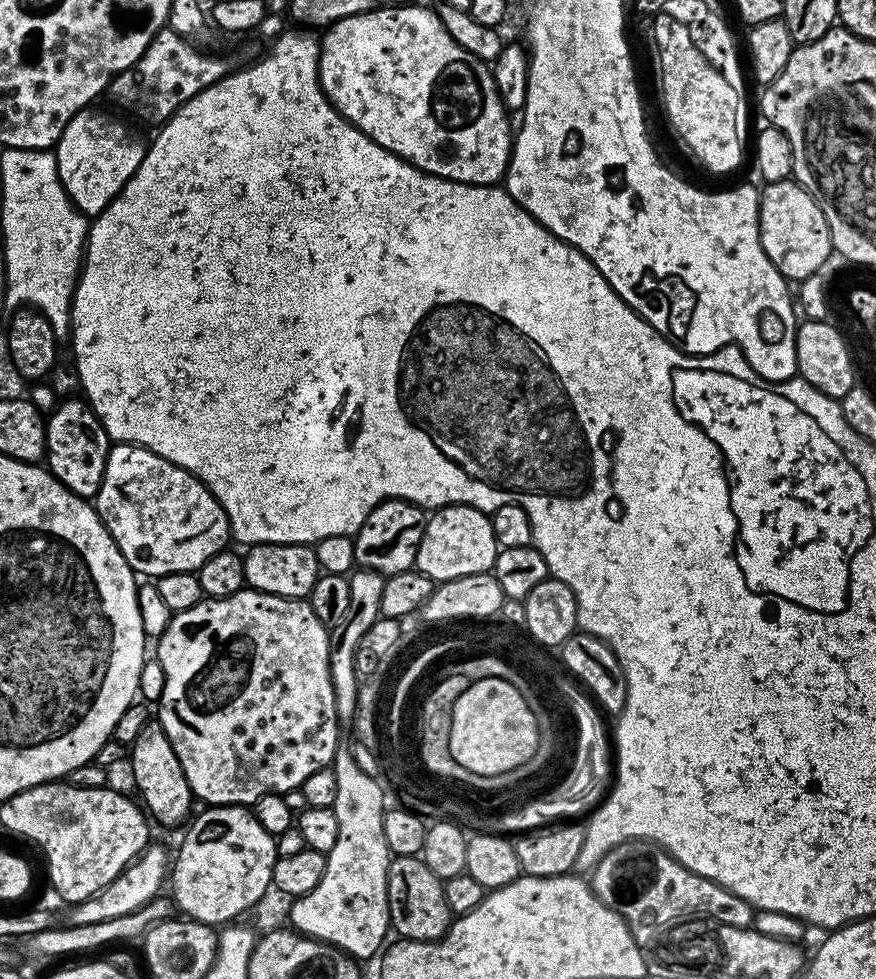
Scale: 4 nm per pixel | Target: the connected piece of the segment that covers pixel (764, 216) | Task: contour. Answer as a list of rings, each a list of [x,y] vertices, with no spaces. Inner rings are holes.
[[[792,178],[774,180],[763,185],[760,192],[760,241],[763,242],[768,257],[781,272],[792,272],[796,278],[819,269],[820,260],[833,255],[832,239],[828,233],[828,223],[820,205],[802,185]]]

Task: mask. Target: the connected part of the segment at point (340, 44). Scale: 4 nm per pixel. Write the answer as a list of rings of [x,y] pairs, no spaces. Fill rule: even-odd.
[[[408,4],[405,8],[377,6],[371,12],[342,18],[337,24],[328,25],[320,40],[320,85],[324,93],[328,95],[328,101],[347,118],[348,123],[365,132],[371,140],[378,142],[378,146],[390,150],[396,156],[401,156],[415,168],[429,172],[432,176],[441,176],[443,180],[457,180],[463,184],[499,185],[505,179],[508,162],[512,158],[514,128],[513,125],[512,128],[508,125],[510,116],[500,101],[500,95],[496,89],[497,77],[492,77],[492,72],[488,68],[491,67],[485,61],[479,60],[477,56],[458,46],[458,42],[449,32],[448,25],[442,16],[440,18],[438,13],[431,12],[428,8],[419,8],[416,4]]]

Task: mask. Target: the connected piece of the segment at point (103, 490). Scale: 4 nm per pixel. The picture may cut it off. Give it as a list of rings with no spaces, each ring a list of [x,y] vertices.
[[[116,442],[109,447],[106,470],[94,497],[94,507],[132,571],[144,578],[179,572],[199,573],[201,566],[214,558],[214,554],[225,551],[227,544],[224,543],[230,540],[228,516],[212,491],[194,473],[140,444]]]

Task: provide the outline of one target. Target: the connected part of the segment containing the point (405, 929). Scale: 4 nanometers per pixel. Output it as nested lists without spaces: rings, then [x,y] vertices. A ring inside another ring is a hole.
[[[393,856],[386,878],[388,923],[397,937],[406,940],[440,940],[452,925],[453,914],[446,906],[444,881],[426,866],[420,856]]]

